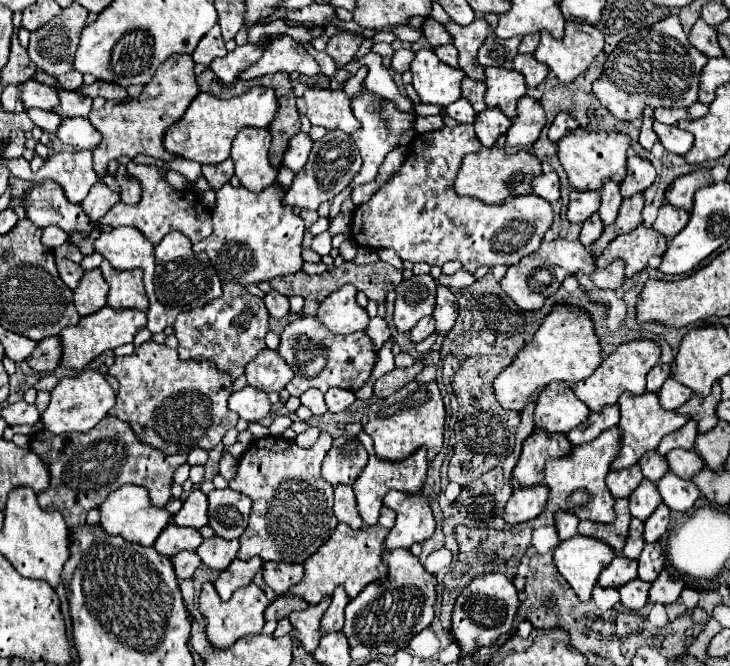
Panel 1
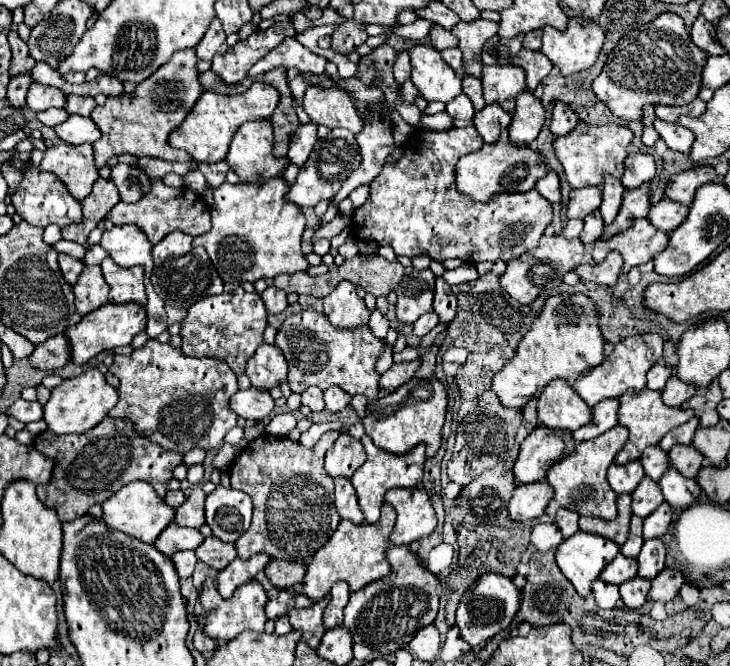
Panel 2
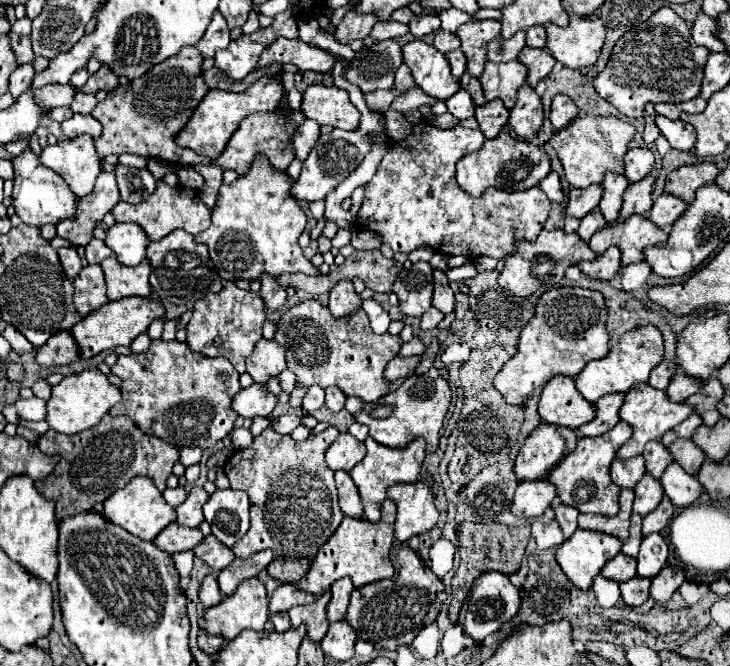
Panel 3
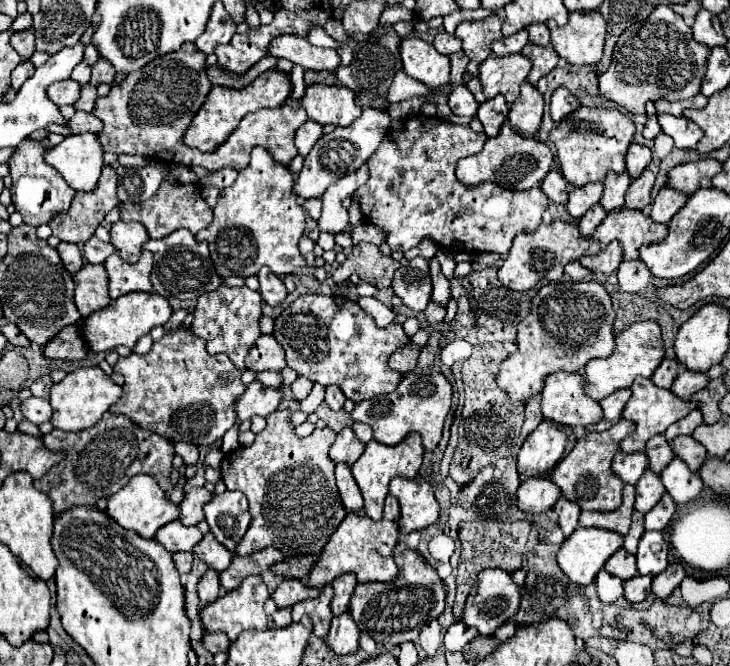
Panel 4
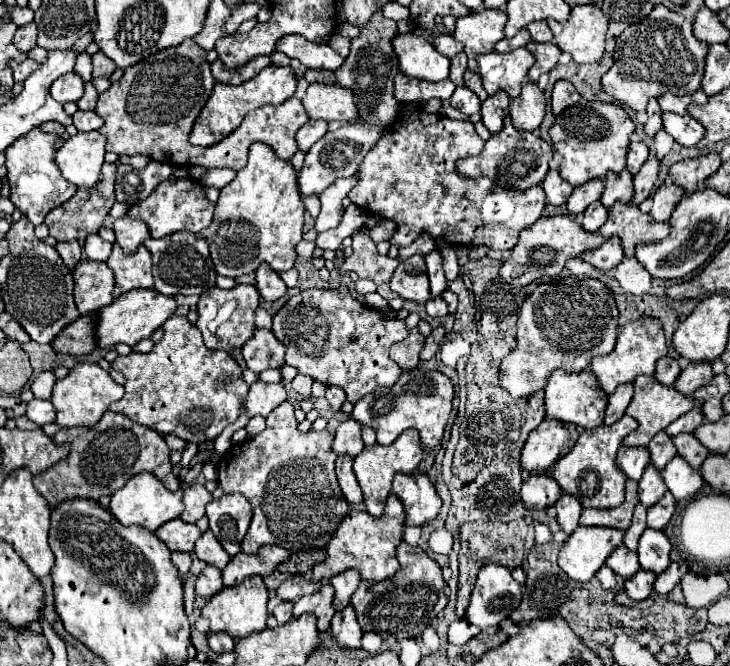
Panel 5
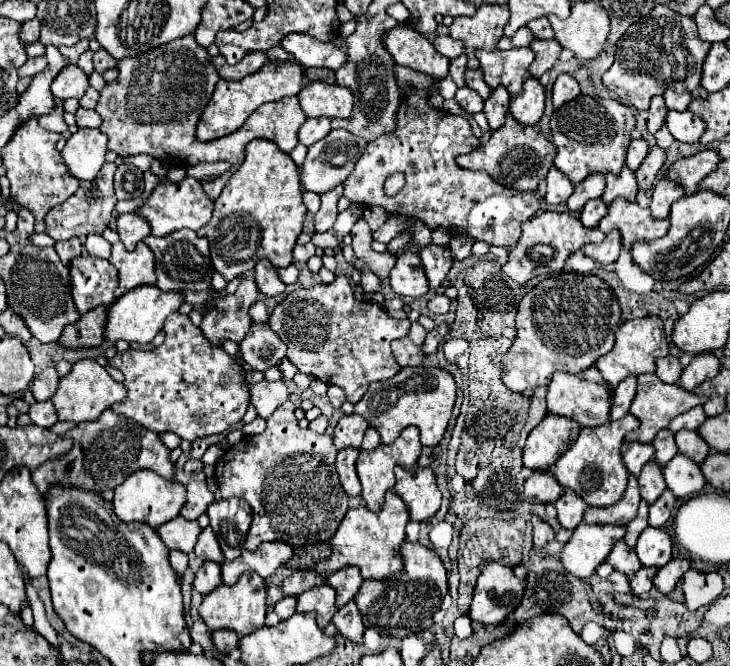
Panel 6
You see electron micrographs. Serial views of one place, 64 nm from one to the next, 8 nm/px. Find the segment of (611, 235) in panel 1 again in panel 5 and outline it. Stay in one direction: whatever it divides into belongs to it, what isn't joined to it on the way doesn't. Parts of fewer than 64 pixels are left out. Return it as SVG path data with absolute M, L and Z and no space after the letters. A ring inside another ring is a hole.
M654 156L654 158L648 158L642 168L638 170L638 174L634 176L634 200L632 204L640 204L650 192L652 192L652 186L656 182L656 176L658 176L658 168L660 168L660 160Z

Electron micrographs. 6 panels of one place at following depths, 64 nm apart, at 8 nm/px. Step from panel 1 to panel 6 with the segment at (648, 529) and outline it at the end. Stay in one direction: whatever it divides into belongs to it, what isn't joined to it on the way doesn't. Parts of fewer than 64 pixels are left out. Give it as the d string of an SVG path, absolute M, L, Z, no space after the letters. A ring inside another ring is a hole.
M666 490L654 504L650 504L650 526L654 528L662 528L666 524L666 520L672 516L672 510L676 506L676 496L672 494L672 490Z

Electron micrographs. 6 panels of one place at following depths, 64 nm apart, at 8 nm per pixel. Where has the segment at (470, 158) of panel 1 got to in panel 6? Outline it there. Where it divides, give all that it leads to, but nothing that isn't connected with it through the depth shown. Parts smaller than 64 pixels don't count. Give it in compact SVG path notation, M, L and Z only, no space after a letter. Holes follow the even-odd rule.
M508 112L506 124L494 130L490 140L482 144L478 150L458 156L456 164L462 164L464 168L470 168L470 170L484 170L506 188L512 188L518 192L532 192L552 168L552 160L554 160L554 144L546 136L542 136L540 130L536 130L534 126L520 124Z

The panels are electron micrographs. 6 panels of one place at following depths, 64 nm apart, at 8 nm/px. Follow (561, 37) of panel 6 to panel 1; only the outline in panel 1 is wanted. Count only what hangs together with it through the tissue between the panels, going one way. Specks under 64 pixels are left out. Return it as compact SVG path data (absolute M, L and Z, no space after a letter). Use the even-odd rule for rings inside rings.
M572 20L572 22L566 22L566 32L560 40L554 38L550 32L542 32L542 40L534 56L536 60L548 64L550 70L560 78L560 82L572 82L578 74L586 72L586 68L602 52L602 48L604 48L604 36L596 26Z

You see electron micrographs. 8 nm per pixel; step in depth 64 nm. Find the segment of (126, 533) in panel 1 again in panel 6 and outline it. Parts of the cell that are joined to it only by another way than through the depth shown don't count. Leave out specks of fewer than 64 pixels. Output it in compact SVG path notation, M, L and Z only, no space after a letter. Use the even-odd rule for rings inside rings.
M138 470L130 474L120 486L114 488L114 512L122 522L146 522L152 528L160 528L168 520L180 514L186 500L186 486L178 480L166 480L152 470Z

